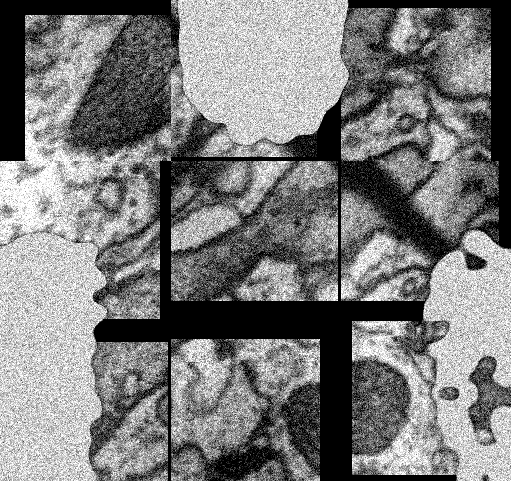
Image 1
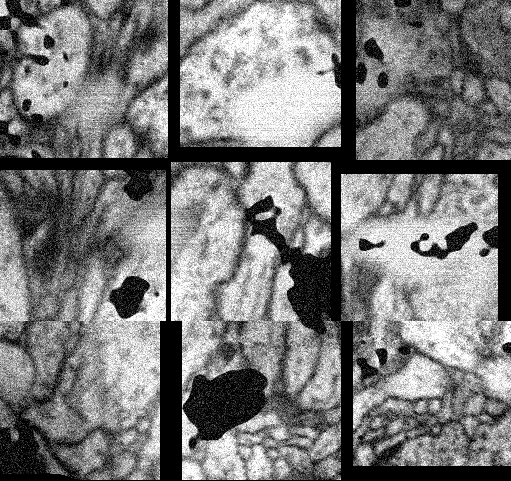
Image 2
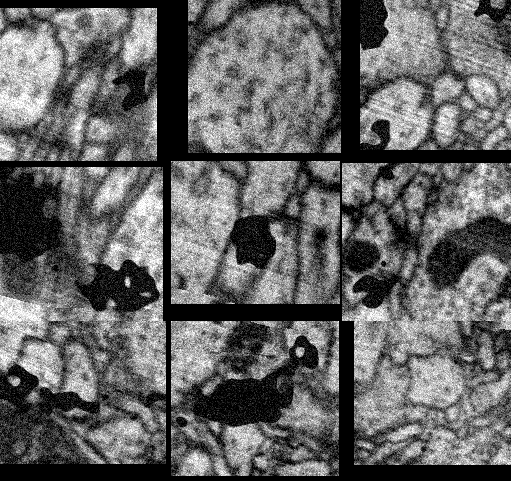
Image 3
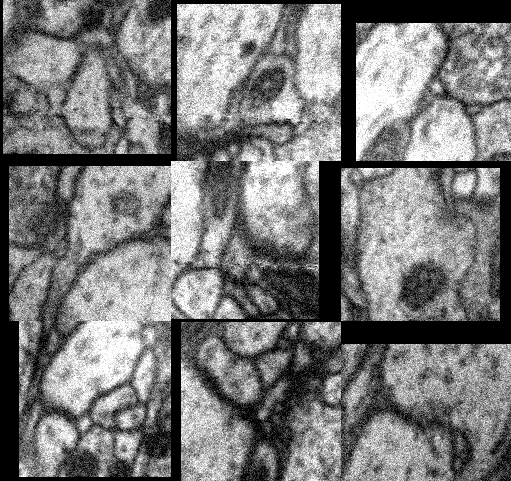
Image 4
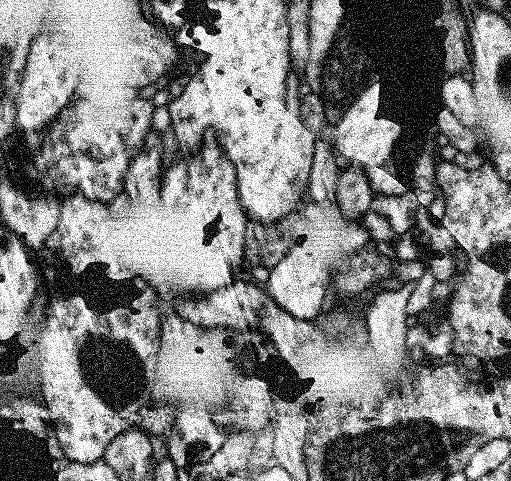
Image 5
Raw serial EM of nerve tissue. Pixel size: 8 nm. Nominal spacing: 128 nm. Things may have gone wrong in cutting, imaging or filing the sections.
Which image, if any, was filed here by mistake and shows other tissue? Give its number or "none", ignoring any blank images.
1

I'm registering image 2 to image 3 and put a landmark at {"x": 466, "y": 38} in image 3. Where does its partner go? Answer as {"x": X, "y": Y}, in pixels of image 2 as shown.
{"x": 486, "y": 38}

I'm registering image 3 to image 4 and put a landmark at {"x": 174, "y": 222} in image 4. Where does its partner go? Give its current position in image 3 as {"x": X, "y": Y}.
{"x": 19, "y": 312}

